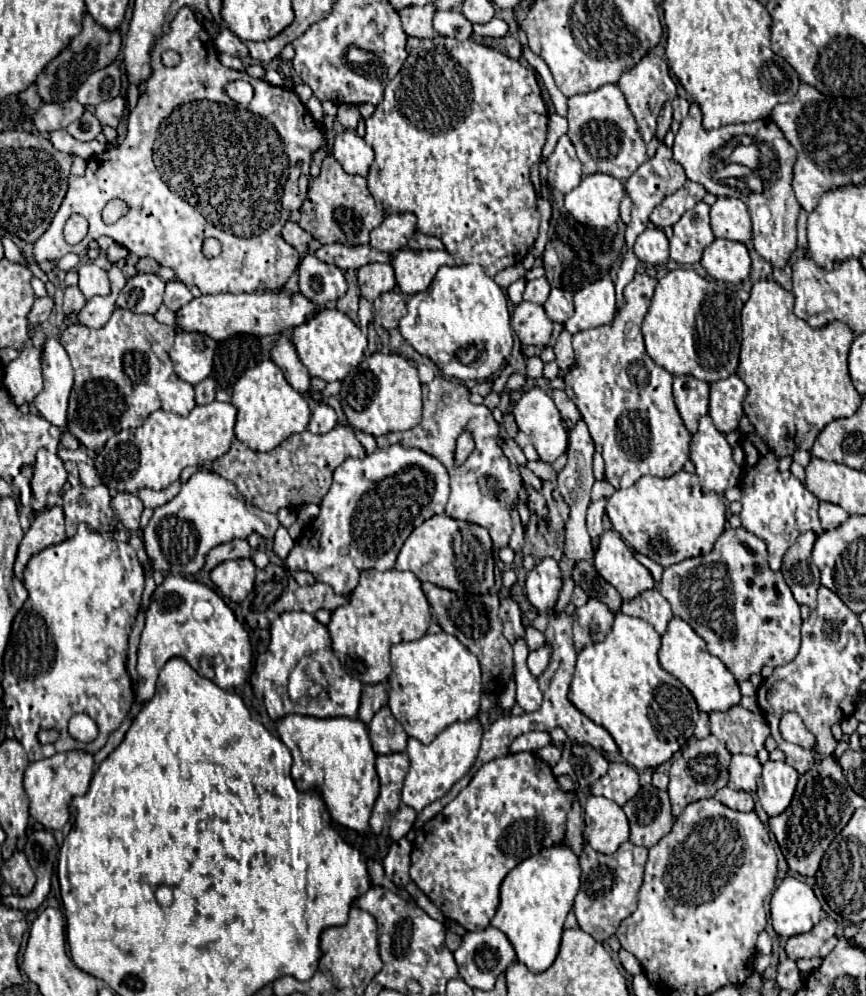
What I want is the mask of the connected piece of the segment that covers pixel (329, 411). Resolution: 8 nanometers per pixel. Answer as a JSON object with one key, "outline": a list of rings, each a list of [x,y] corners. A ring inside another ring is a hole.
{"outline":[[[319,404],[315,410],[313,410],[313,416],[309,420],[309,426],[307,430],[313,432],[313,434],[325,434],[329,430],[333,430],[337,426],[337,414],[331,406],[327,404]]]}

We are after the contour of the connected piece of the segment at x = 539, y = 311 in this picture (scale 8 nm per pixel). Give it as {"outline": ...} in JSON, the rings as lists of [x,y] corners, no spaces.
{"outline":[[[523,300],[513,308],[511,328],[521,344],[535,344],[539,348],[545,348],[553,330],[553,322],[545,314],[543,306]]]}

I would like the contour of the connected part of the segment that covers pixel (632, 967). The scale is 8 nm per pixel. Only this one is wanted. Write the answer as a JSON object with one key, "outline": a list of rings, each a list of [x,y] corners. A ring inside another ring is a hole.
{"outline":[[[619,950],[619,960],[621,960],[621,964],[623,964],[623,968],[631,974],[631,976],[635,976],[635,974],[641,974],[643,970],[641,970],[641,964],[639,964],[639,960],[631,954],[631,952],[627,952],[627,950]]]}

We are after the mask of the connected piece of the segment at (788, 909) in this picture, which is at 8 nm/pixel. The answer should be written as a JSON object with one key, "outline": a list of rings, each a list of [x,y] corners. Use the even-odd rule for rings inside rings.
{"outline":[[[787,876],[771,898],[771,922],[779,936],[809,932],[821,918],[821,904],[813,888],[803,880]]]}

